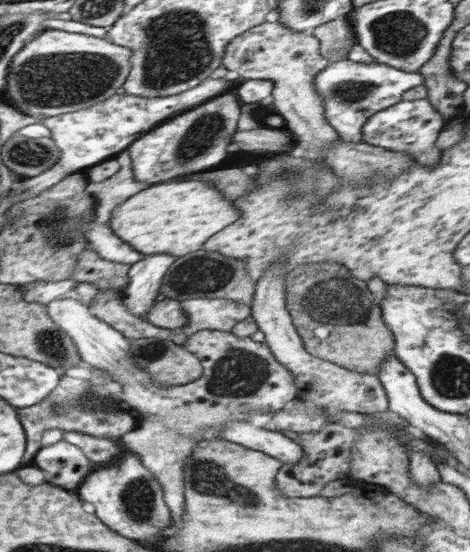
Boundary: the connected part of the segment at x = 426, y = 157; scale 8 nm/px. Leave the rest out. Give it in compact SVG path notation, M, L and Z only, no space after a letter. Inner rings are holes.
M428 97L416 99L416 101L402 100L396 106L379 111L365 123L362 141L368 145L395 153L403 151L411 155L413 159L417 159L419 163L435 165L439 161L439 155L441 155L437 151L435 143L443 129L445 129L445 119L443 119L443 115L439 111L435 110Z

